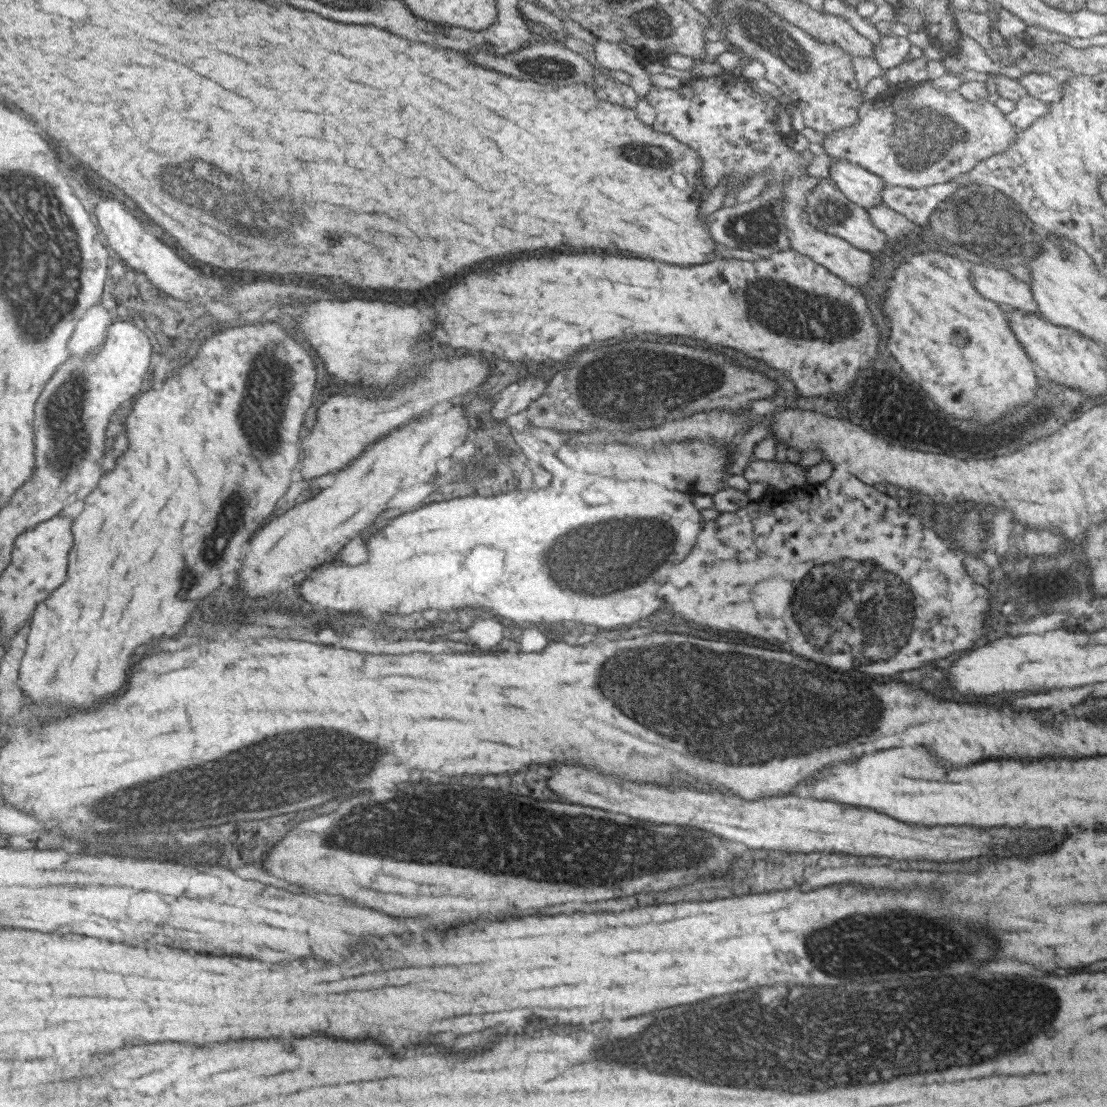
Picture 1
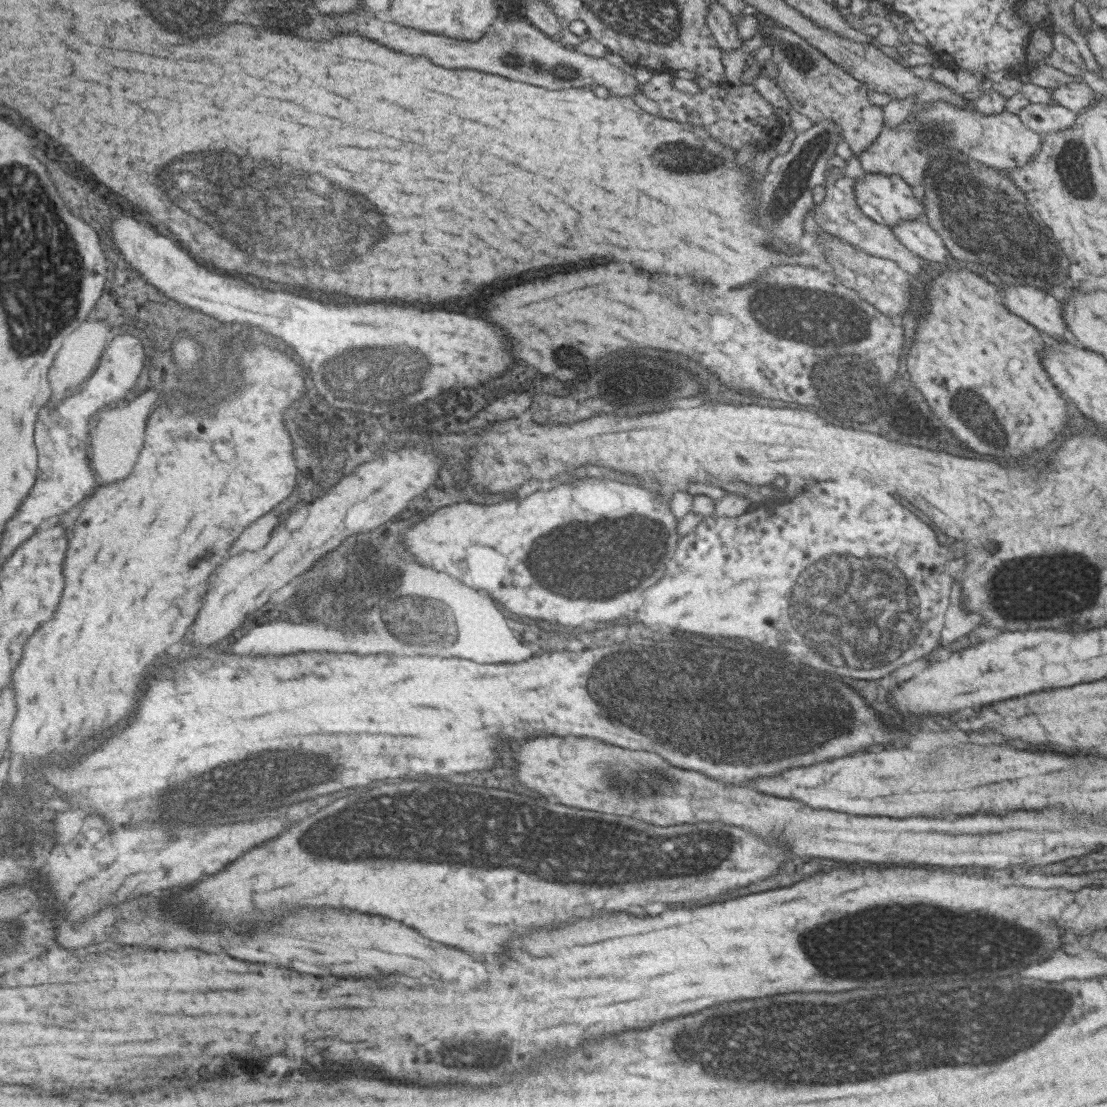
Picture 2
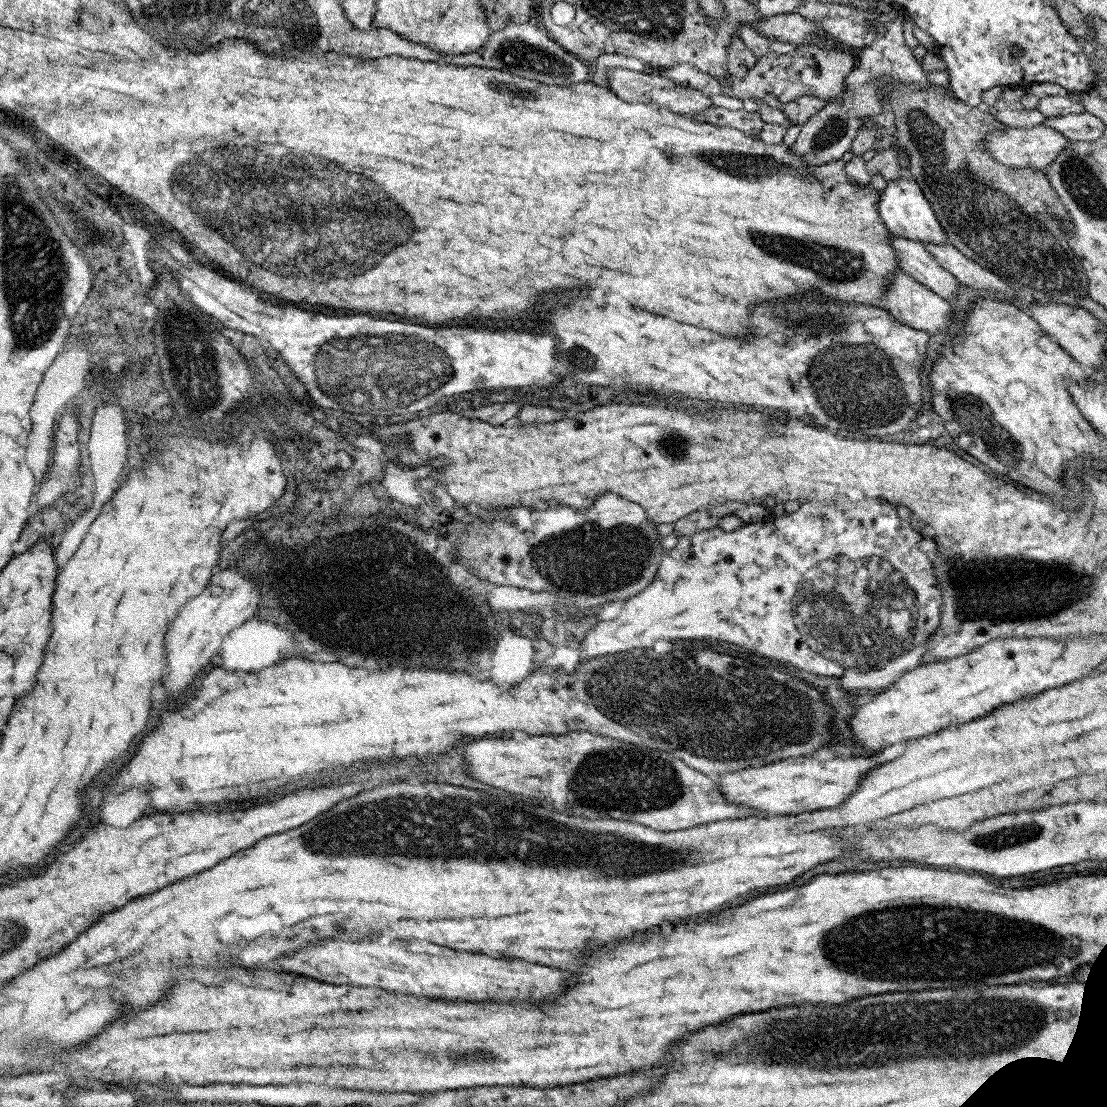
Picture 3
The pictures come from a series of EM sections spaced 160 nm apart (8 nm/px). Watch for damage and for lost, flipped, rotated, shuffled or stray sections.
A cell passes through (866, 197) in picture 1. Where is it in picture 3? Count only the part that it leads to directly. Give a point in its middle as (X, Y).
(902, 208)

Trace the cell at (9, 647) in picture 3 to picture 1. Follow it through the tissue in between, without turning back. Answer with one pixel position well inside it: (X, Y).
(41, 561)

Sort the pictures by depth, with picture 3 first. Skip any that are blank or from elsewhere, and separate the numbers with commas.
3, 2, 1

